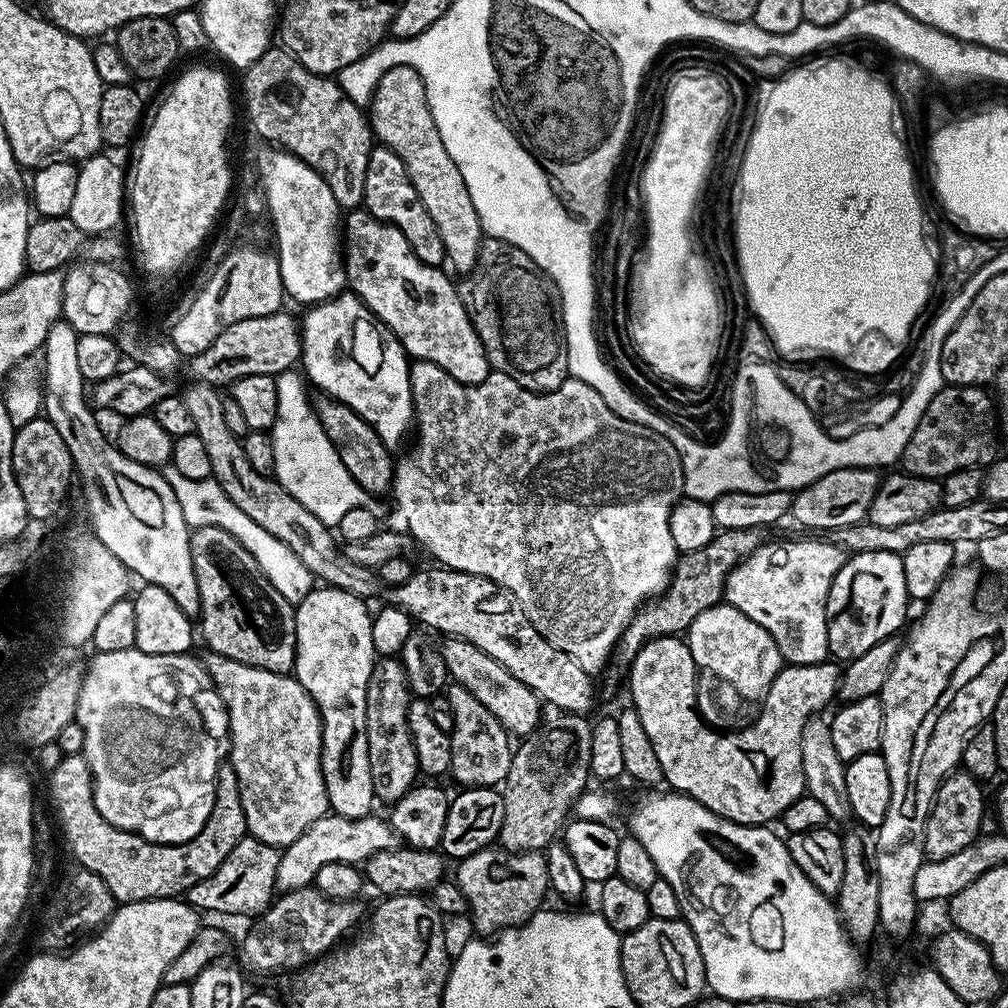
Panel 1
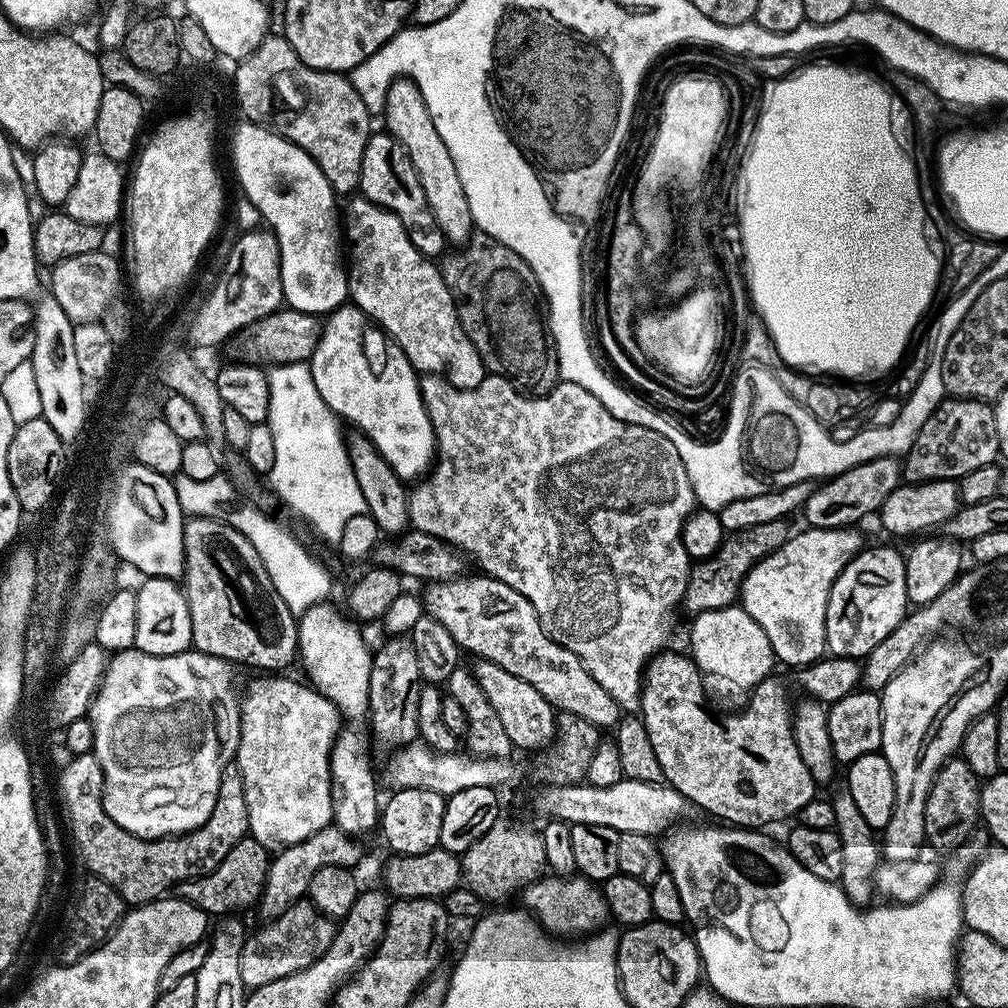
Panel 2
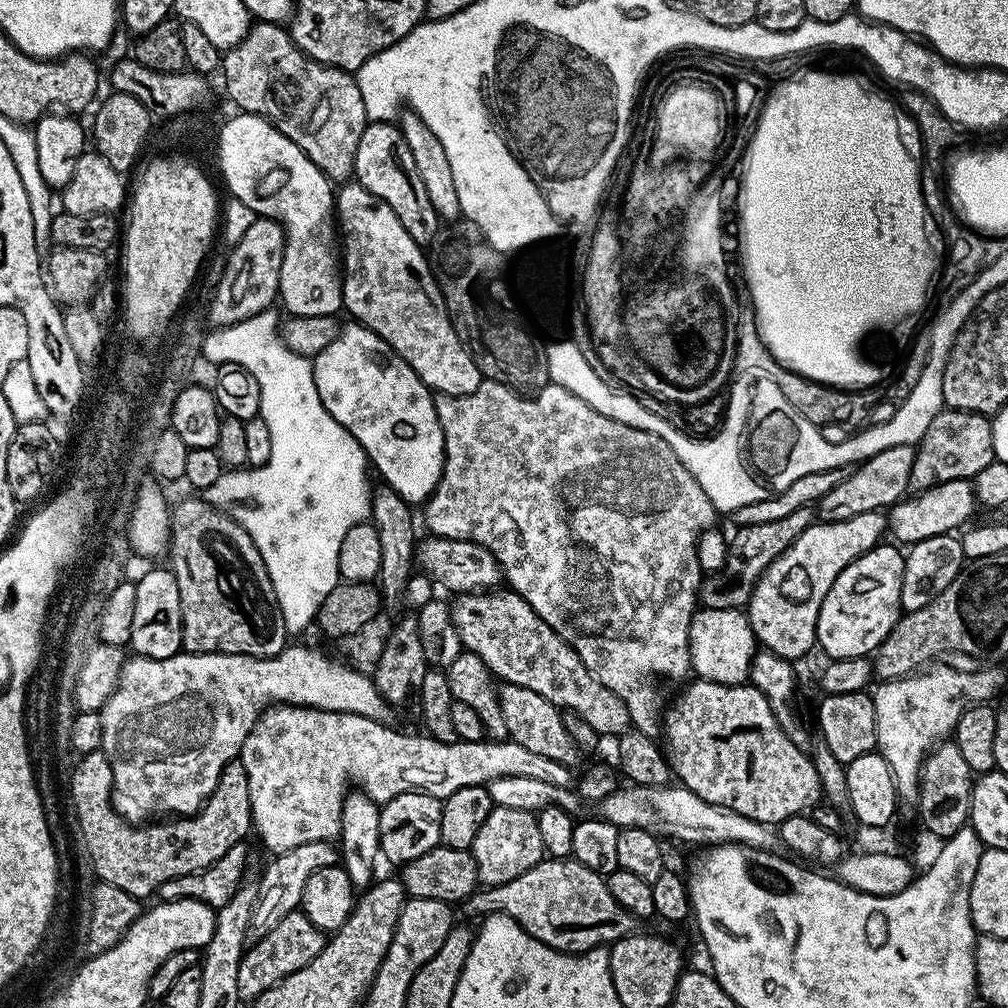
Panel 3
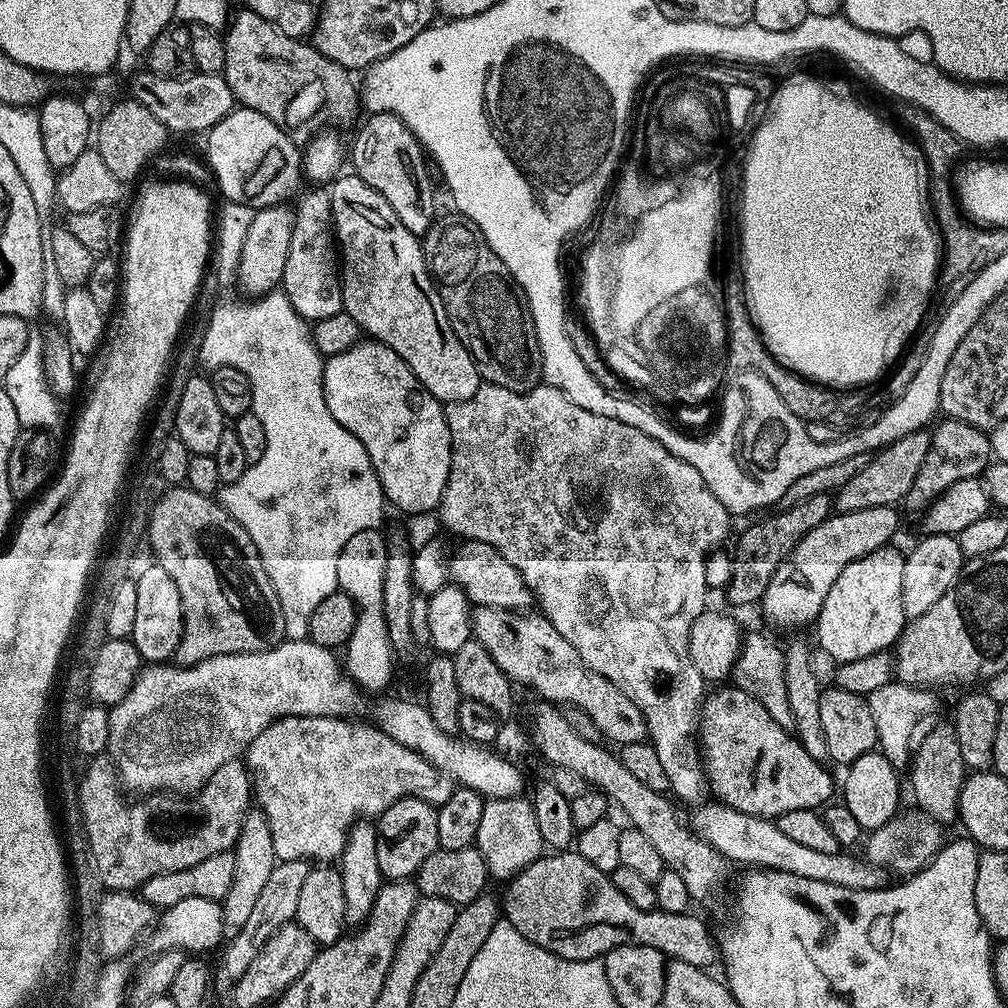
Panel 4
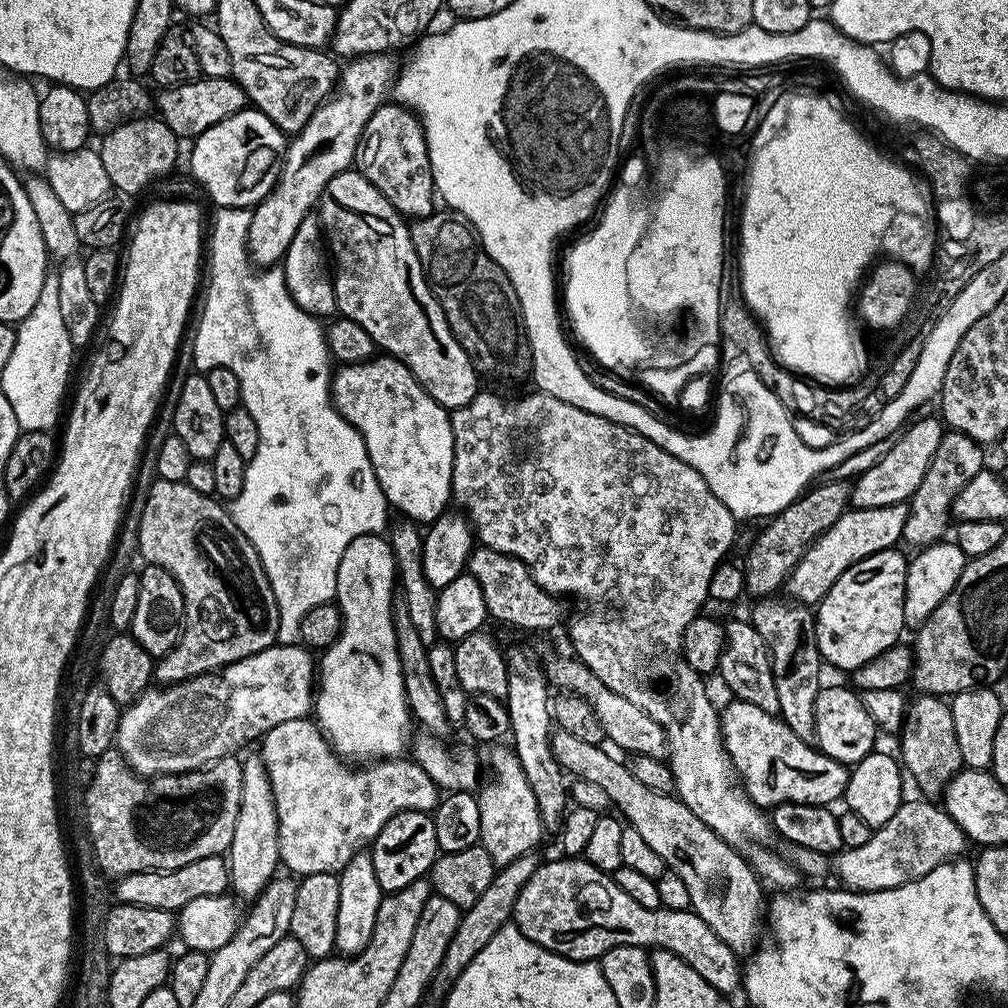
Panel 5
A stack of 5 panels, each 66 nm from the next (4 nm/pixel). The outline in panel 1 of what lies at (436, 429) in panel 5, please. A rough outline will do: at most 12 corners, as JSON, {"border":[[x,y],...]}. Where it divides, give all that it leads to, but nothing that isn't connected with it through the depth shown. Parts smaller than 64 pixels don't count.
{"border":[[345,290],[302,316],[302,368],[396,450],[408,353]]}

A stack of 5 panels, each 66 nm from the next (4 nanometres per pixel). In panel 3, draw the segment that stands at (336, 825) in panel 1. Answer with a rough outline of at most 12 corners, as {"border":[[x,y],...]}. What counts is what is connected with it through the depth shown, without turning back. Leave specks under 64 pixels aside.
{"border":[[327,840],[271,857],[258,876],[249,941],[300,908],[306,878],[337,863]]}

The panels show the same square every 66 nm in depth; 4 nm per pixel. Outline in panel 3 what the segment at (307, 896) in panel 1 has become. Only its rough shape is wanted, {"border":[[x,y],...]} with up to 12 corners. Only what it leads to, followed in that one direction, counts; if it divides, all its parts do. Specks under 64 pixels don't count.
{"border":[[303,910],[251,943],[238,966],[241,1001],[314,962],[325,933]]}

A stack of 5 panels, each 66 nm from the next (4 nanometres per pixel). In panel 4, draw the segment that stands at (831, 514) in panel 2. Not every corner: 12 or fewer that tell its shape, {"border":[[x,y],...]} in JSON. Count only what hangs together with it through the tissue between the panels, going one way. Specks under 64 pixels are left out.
{"border":[[927,431],[879,449],[834,493],[837,513],[896,506],[928,453]]}

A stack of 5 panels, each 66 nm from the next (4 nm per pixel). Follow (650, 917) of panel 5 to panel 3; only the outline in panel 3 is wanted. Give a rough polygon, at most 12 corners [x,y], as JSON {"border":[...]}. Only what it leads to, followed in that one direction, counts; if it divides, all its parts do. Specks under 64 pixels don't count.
{"border":[[545,858],[461,901],[576,955],[637,929],[607,879]]}

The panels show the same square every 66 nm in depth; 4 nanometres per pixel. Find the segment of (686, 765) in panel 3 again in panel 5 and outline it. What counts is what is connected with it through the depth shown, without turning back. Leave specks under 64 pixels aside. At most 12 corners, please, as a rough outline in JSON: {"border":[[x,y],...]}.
{"border":[[729,699],[724,748],[762,810],[835,805],[849,765]]}

